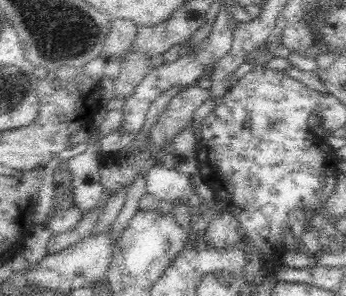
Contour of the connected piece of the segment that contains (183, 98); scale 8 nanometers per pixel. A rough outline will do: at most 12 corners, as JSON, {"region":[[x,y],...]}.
{"region":[[195,84],[182,88],[160,113],[152,135],[165,140],[193,120],[211,90]]}

